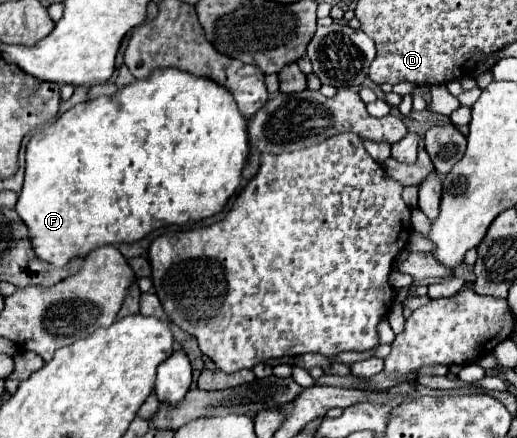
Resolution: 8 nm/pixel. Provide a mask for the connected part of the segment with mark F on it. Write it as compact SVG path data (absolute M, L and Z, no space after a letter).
M176 67L154 69L146 79L136 79L134 83L116 91L112 97L98 97L80 103L78 107L66 111L56 123L32 135L32 139L26 145L26 175L24 175L24 187L20 191L20 199L16 203L16 211L30 229L34 251L38 251L38 257L60 267L68 263L68 259L78 255L82 257L94 247L110 245L110 243L134 243L144 235L148 235L152 229L164 225L184 225L188 221L200 221L220 213L222 207L228 203L228 199L240 191L242 171L246 163L248 163L248 119L240 113L232 93L224 85L218 85L202 75L192 75Z

